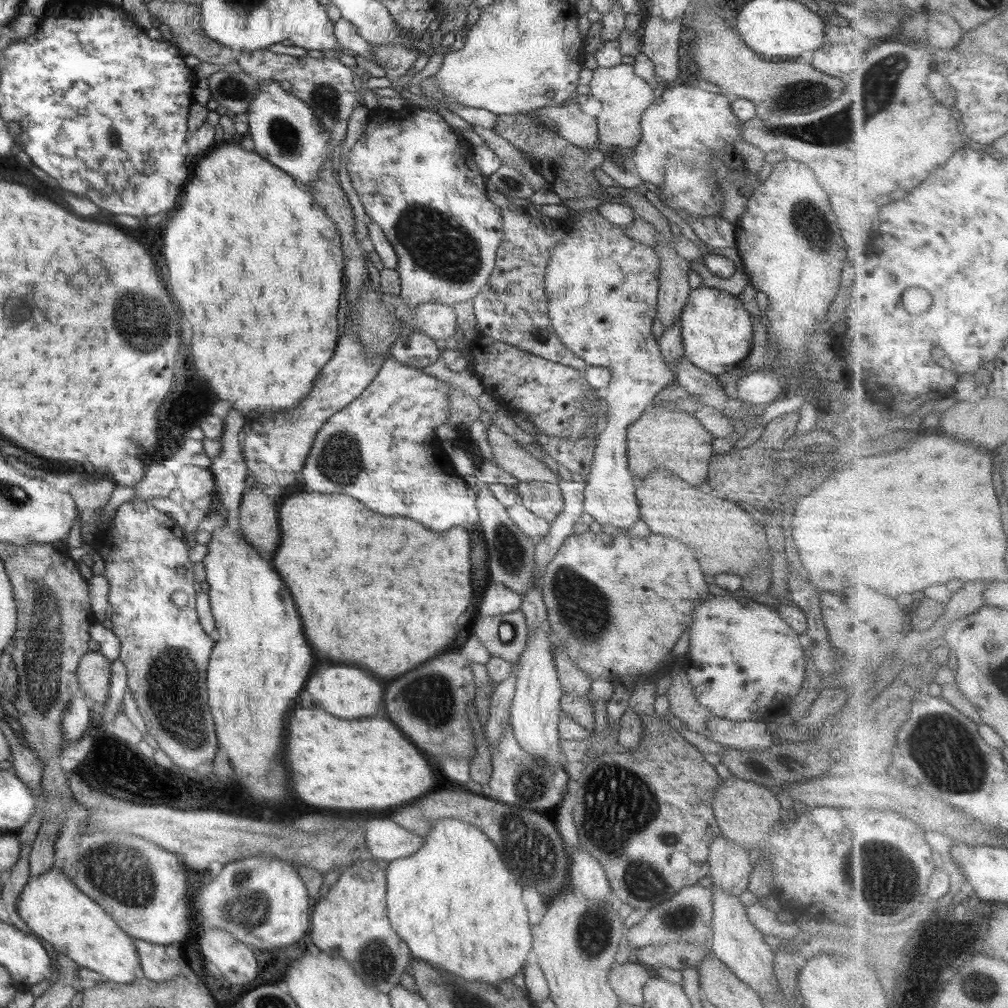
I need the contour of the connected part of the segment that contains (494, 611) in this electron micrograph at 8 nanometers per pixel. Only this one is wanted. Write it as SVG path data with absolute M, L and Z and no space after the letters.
M492 582L482 596L477 612L484 616L502 616L520 610L522 601L522 596L511 588Z

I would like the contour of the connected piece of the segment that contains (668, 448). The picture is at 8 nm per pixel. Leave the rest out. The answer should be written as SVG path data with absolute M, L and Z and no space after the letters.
M651 406L627 428L628 468L639 480L655 468L664 467L689 485L699 488L707 480L711 458L716 454L712 448L714 439L714 435L693 414L677 407L670 409Z

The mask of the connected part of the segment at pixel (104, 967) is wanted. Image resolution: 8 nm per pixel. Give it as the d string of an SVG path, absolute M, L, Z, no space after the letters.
M53 866L41 875L29 877L16 900L16 910L31 932L44 938L46 943L50 942L57 952L70 956L78 966L94 970L106 980L118 984L128 984L141 976L134 938L126 934L95 900L82 892L58 867Z

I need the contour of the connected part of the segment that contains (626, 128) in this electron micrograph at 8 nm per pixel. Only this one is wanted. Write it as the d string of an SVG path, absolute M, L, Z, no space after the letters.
M619 64L612 68L597 67L589 83L589 96L598 98L602 110L597 116L598 140L606 146L620 146L621 152L636 148L642 140L642 123L645 110L653 103L653 87L638 76L631 64Z

